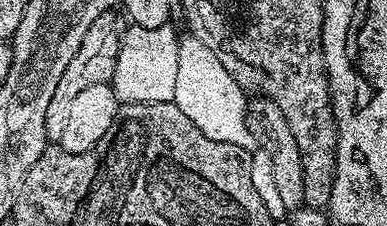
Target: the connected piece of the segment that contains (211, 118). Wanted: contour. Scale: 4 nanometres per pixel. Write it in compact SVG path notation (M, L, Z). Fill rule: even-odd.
M191 34L179 37L178 75L174 82L174 98L172 103L206 134L206 138L214 138L214 142L230 142L230 146L238 146L245 150L256 148L256 139L248 125L248 103L245 89L218 62L214 50L202 46L198 38Z

